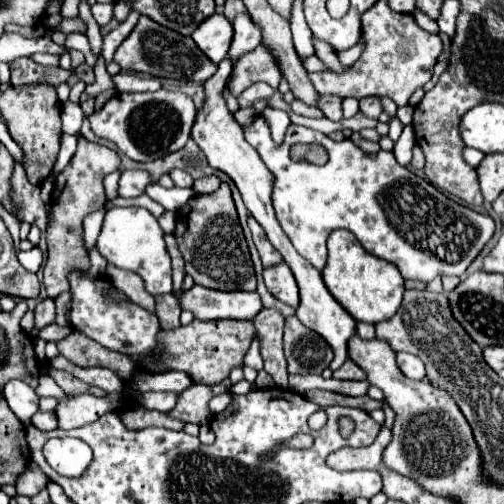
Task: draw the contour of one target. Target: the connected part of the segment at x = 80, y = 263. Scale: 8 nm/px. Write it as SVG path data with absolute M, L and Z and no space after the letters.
M77 136L77 152L73 154L71 162L65 166L65 170L55 180L55 192L51 194L51 206L53 216L47 224L47 244L49 244L49 260L43 270L43 284L47 288L49 298L57 298L59 294L67 292L67 272L71 268L87 270L89 264L89 252L83 242L83 218L105 204L105 190L103 190L103 178L119 168L119 156L95 142L89 142L83 136Z

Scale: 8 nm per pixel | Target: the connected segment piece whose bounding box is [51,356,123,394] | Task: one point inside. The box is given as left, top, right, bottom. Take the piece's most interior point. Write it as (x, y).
(103, 377)

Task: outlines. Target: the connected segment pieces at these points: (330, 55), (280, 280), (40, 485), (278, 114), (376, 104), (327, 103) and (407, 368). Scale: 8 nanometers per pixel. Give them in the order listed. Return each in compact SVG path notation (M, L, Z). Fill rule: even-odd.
M313 38L313 46L315 46L315 56L319 60L323 60L333 72L343 72L343 66L337 62L337 54L335 54L335 50L333 50L331 44Z
M285 262L269 266L263 270L263 278L265 278L265 286L267 290L281 302L289 304L289 306L297 306L299 304L299 288L295 284L295 278L291 274L291 270L287 268Z
M31 462L27 466L25 476L21 476L21 480L17 484L17 494L19 496L29 496L29 498L37 496L41 490L47 488L47 484L49 484L49 478L41 472L41 468L35 462Z
M265 108L260 113L260 116L263 116L269 124L271 136L273 140L275 140L275 144L283 142L285 132L287 132L287 128L289 128L289 124L291 124L287 112L283 112L283 110L274 110L273 108Z
M371 96L359 100L359 110L369 118L378 119L383 107L379 98Z
M321 96L319 98L319 108L323 110L323 114L333 120L333 122L341 122L343 120L343 112L341 112L341 98L337 96Z
M399 352L399 354L397 354L397 364L399 364L401 372L403 372L407 378L411 378L411 380L423 380L423 378L425 378L425 366L423 366L423 362L421 362L417 356Z

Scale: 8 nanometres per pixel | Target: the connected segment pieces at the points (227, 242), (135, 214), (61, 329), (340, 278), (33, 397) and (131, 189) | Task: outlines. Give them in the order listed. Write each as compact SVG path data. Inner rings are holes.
M221 184L217 192L191 198L177 212L175 238L185 260L187 274L193 276L195 284L213 290L255 290L257 278L249 248L237 218L237 210L227 184Z
M116 207L107 210L101 234L97 238L99 252L107 258L109 264L117 268L137 272L149 294L169 294L171 292L171 258L165 248L163 230L155 218L143 207Z
M49 324L39 332L39 338L45 342L61 342L63 338L67 338L73 332L71 326L59 326L59 324Z
M335 230L327 240L329 260L323 268L323 280L335 300L359 322L377 324L393 316L403 298L403 280L395 264L365 252L359 240L347 230Z
M9 380L3 388L5 392L5 400L9 404L9 408L13 410L13 414L25 424L31 424L33 414L39 410L39 396L37 392L25 384L23 380Z
M125 170L121 172L121 180L119 180L119 196L135 198L143 194L147 184L151 184L151 176L147 170Z

